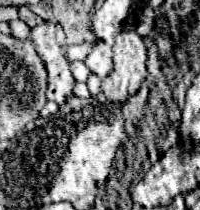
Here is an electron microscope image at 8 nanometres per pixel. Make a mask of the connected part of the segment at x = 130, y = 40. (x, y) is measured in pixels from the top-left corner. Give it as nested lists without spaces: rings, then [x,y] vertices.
[[[123,30],[113,46],[113,72],[101,82],[101,92],[109,102],[123,104],[135,94],[147,76],[147,48],[135,30]]]

